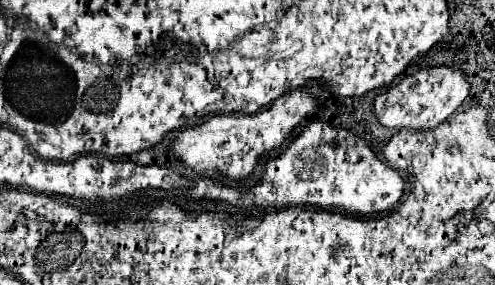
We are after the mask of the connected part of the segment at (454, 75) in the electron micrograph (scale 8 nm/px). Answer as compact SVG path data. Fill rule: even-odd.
M435 65L403 77L397 85L381 89L375 97L375 115L381 125L391 129L433 129L461 107L461 103L469 97L469 91L471 83L463 69Z

